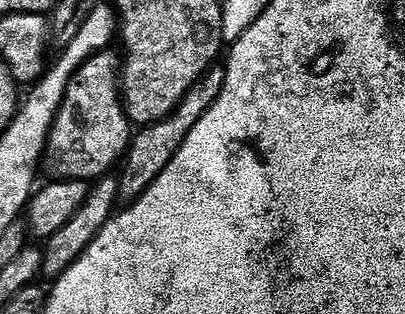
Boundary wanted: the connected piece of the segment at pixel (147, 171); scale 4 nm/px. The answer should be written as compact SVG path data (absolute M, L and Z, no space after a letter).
M218 69L207 70L167 118L143 125L139 129L142 131L139 134L137 131L133 135L128 147L128 157L124 162L126 175L121 175L118 188L118 197L123 203L129 204L135 198L139 198L156 180L156 176L160 176L160 172L164 172L164 168L168 168L172 156L176 156L176 152L182 147L184 140L188 140L188 132L192 132L192 128L196 128L196 124L204 116L204 112L208 112L208 108L212 108L212 104L218 99L222 89L226 87L226 70Z

